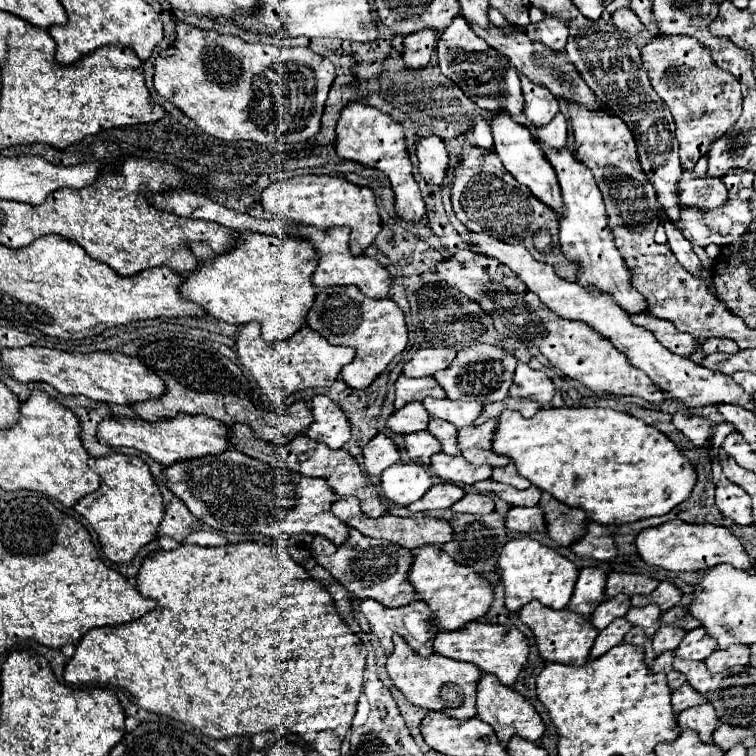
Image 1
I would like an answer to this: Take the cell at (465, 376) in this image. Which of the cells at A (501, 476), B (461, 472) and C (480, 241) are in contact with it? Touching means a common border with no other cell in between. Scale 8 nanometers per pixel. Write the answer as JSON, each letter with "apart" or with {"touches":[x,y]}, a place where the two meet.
{"A":"apart","B":"apart","C":"apart"}

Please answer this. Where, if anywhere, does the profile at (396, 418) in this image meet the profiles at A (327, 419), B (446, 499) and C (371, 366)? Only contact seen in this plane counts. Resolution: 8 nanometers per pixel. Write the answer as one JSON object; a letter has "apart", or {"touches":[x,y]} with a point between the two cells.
{"A":"apart","B":"apart","C":"apart"}

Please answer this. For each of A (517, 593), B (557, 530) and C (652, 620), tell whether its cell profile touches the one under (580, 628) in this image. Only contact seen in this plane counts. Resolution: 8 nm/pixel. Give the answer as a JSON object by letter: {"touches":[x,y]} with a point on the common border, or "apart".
{"A":{"touches":[542,605]},"B":"apart","C":"apart"}

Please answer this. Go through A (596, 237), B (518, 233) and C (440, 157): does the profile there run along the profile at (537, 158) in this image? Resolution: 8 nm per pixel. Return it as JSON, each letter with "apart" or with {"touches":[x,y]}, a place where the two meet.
{"A":{"touches":[556,178]},"B":{"touches":[523,184]},"C":"apart"}

